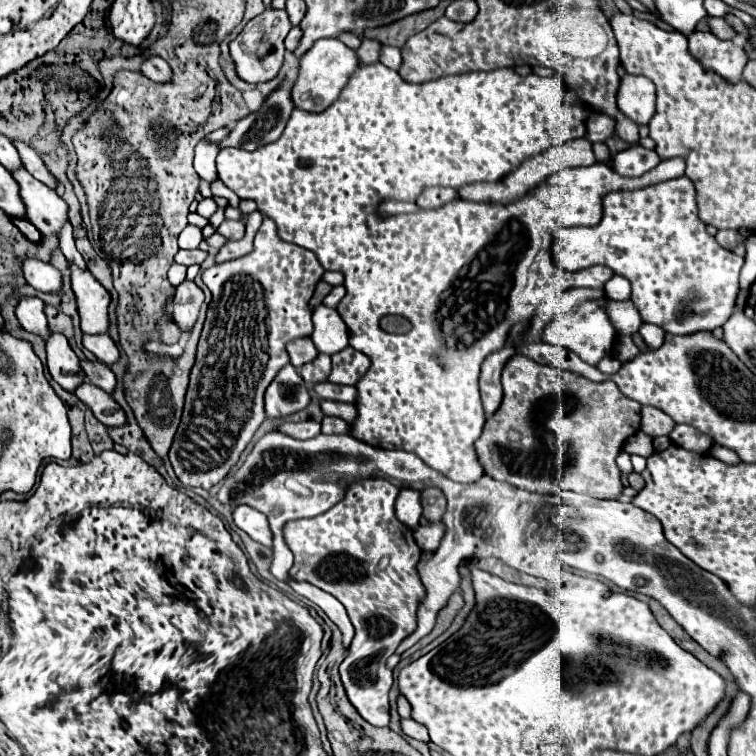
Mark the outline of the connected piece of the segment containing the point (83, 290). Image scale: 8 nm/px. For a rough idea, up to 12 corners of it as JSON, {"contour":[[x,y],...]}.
{"contour":[[76,265],[72,289],[82,331],[108,333],[110,293]]}

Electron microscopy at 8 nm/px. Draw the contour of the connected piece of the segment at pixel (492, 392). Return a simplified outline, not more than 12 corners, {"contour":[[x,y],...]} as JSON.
{"contour":[[514,347],[488,355],[482,363],[480,393],[486,417],[502,403],[500,371]]}

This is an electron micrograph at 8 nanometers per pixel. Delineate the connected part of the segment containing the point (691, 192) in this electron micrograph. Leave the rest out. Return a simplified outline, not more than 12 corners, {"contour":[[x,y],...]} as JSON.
{"contour":[[688,177],[602,197],[554,233],[560,269],[606,265],[642,321],[714,331],[744,259]]}

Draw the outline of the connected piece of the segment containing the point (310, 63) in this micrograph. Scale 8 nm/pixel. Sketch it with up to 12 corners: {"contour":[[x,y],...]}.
{"contour":[[340,39],[316,41],[292,89],[298,109],[324,111],[360,67]]}

